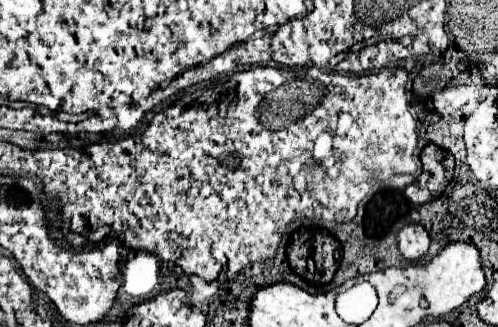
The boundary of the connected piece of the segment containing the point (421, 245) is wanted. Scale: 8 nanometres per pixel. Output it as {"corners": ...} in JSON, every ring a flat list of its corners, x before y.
{"corners":[[405,225,397,233,397,247,405,259,419,259,429,249,429,235,423,225]]}

